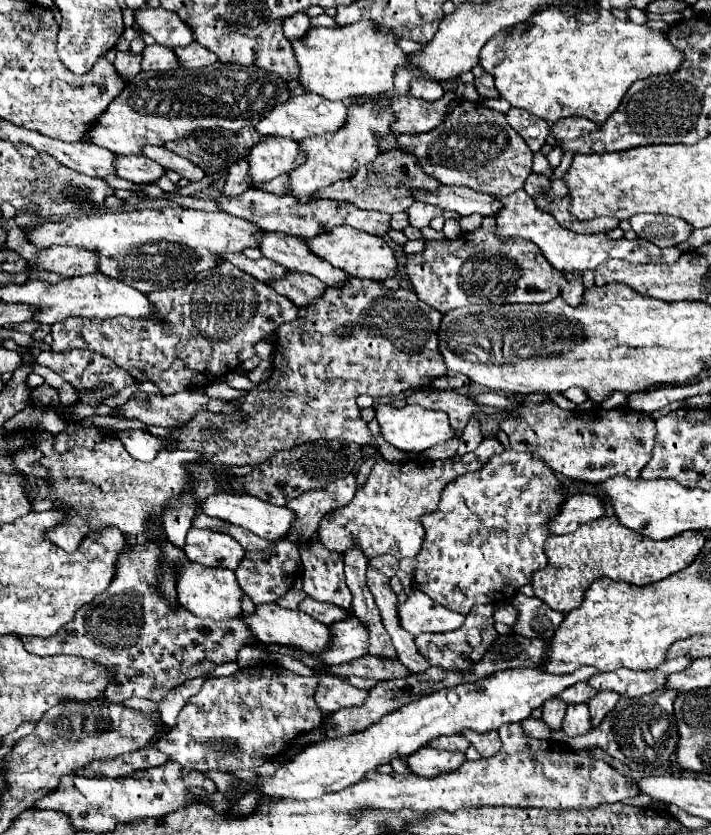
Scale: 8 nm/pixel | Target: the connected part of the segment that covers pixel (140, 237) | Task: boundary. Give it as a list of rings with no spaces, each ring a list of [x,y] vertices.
[[[181,206],[159,210],[133,210],[121,214],[69,216],[61,222],[43,222],[29,232],[37,248],[51,244],[83,246],[101,254],[101,272],[117,278],[139,292],[183,288],[199,272],[221,262],[221,254],[241,254],[245,248],[259,248],[263,228],[227,212],[203,212]]]

